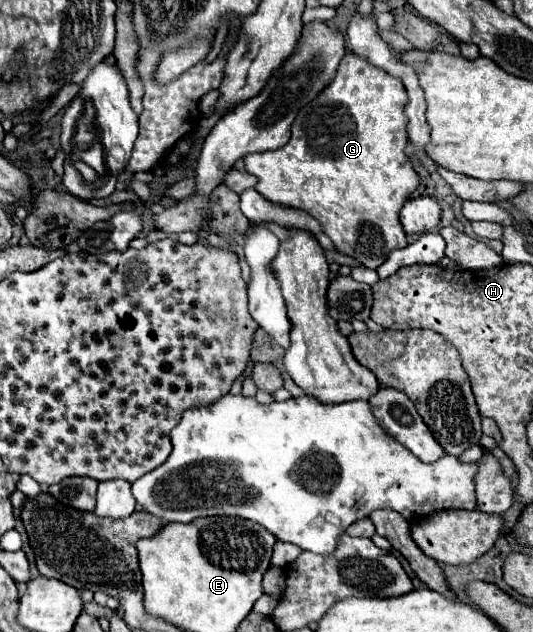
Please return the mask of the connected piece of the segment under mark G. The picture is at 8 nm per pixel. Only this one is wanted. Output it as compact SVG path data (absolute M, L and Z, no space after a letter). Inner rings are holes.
M347 51L339 65L337 77L299 111L293 123L291 141L279 151L247 155L245 171L259 179L255 189L269 201L305 209L313 215L323 225L325 235L329 235L339 253L357 259L369 269L377 269L393 249L407 245L399 223L399 211L419 185L419 177L405 155L405 105L407 91L399 79Z

